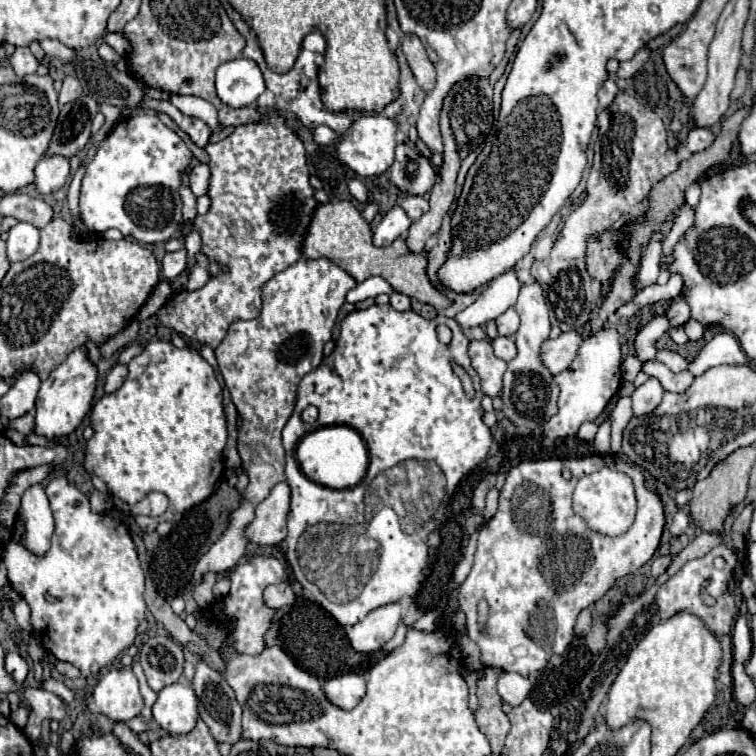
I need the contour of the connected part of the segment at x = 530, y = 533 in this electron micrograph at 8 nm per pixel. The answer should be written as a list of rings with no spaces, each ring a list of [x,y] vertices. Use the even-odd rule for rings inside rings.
[[[595,454],[572,459],[533,460],[513,466],[501,488],[499,510],[481,530],[473,568],[459,590],[459,606],[467,616],[467,634],[481,648],[483,666],[517,672],[521,676],[542,671],[547,660],[553,654],[563,654],[573,640],[579,612],[597,602],[617,578],[635,572],[651,560],[659,546],[663,526],[663,504],[657,494],[645,488],[643,472],[635,464],[631,466]],[[603,466],[631,468],[631,474],[639,474],[637,518],[629,532],[617,538],[589,532],[571,508],[577,480]],[[513,502],[521,502],[521,522]],[[479,600],[487,600],[491,608],[491,624],[485,636],[477,626]]]

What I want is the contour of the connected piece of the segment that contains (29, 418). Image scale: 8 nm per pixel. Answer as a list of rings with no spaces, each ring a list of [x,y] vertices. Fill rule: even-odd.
[[[27,412],[27,414],[19,416],[19,418],[15,418],[15,420],[11,422],[11,428],[15,428],[15,430],[17,430],[17,432],[21,432],[21,434],[29,434],[29,432],[33,430],[33,424],[35,424],[33,414],[31,414],[31,412]]]

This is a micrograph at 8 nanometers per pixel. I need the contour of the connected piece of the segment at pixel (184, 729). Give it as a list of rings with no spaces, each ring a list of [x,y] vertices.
[[[175,682],[165,686],[153,704],[153,722],[169,734],[187,734],[197,722],[197,698],[193,688]]]

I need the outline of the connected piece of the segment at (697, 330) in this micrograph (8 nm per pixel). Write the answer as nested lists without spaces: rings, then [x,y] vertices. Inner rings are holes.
[[[687,320],[683,328],[685,328],[689,340],[699,340],[703,336],[703,326],[697,320]]]

